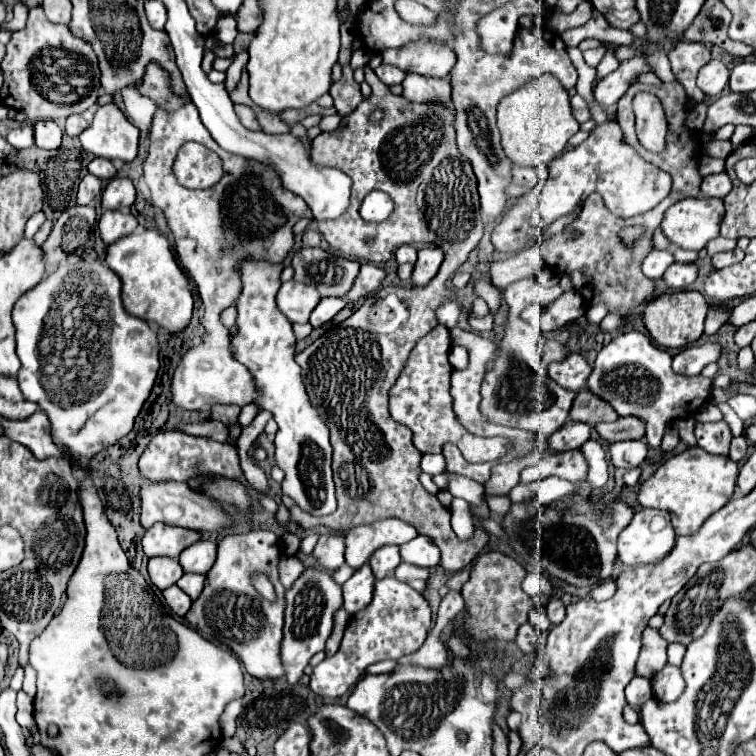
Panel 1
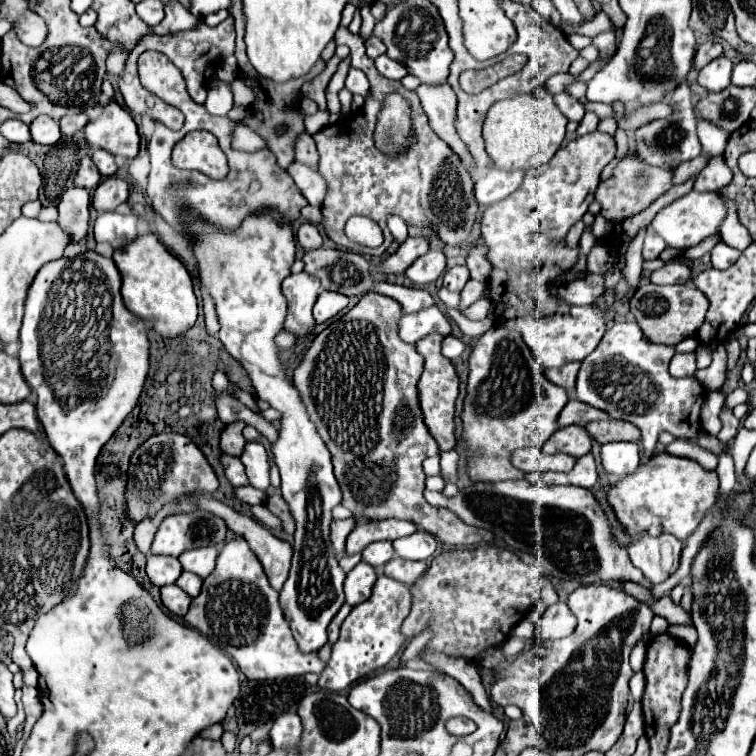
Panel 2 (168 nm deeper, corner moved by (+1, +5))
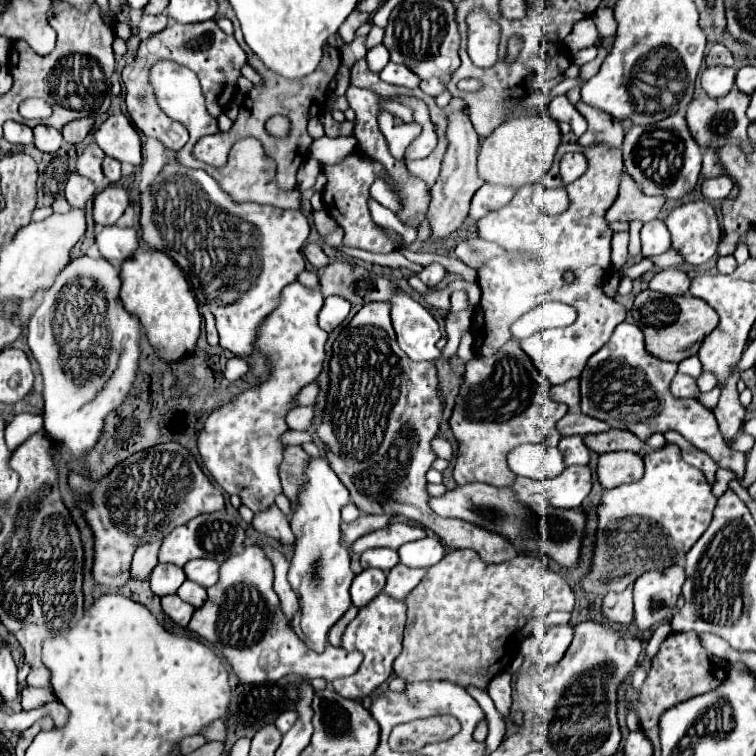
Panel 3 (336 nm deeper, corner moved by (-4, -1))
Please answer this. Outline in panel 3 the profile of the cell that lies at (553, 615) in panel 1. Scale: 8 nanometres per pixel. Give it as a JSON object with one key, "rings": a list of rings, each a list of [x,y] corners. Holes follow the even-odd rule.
{"rings":[[[553,625],[547,629],[547,635],[539,647],[539,655],[535,659],[535,665],[539,669],[545,669],[549,665],[555,665],[567,651],[573,639],[573,625]]]}

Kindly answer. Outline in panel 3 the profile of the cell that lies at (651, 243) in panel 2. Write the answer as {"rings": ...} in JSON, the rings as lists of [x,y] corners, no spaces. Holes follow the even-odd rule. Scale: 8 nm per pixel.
{"rings":[[[649,221],[641,229],[641,245],[643,245],[643,257],[661,255],[671,249],[671,237],[661,221]]]}

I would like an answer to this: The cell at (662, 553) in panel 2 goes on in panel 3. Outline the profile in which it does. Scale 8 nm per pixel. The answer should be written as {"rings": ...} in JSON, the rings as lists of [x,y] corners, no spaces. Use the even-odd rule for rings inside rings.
{"rings":[[[681,565],[667,567],[665,571],[645,571],[633,589],[635,599],[635,625],[647,631],[665,621],[673,613],[675,599],[681,593],[685,569]]]}

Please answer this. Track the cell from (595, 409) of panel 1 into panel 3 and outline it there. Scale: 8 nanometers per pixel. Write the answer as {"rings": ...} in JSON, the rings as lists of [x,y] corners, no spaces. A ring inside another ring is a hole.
{"rings":[[[569,411],[561,423],[557,423],[557,431],[567,437],[567,435],[589,435],[589,433],[601,433],[609,431],[611,427],[605,421],[599,421],[595,417],[589,417],[581,411]]]}

